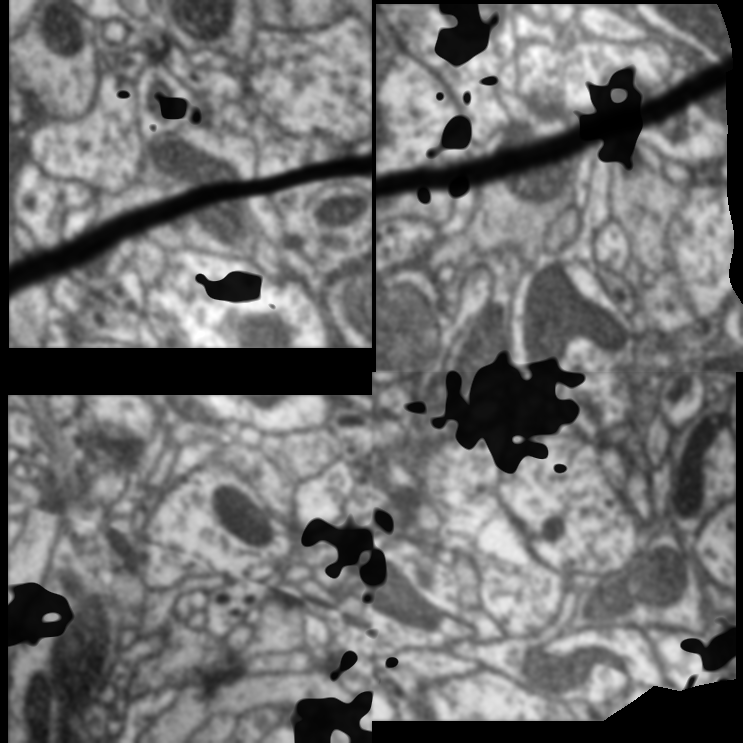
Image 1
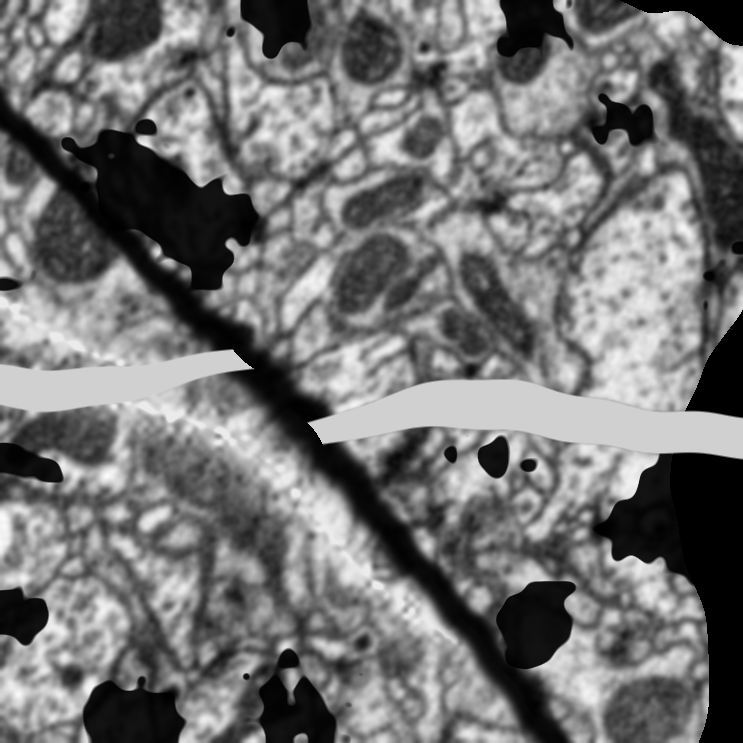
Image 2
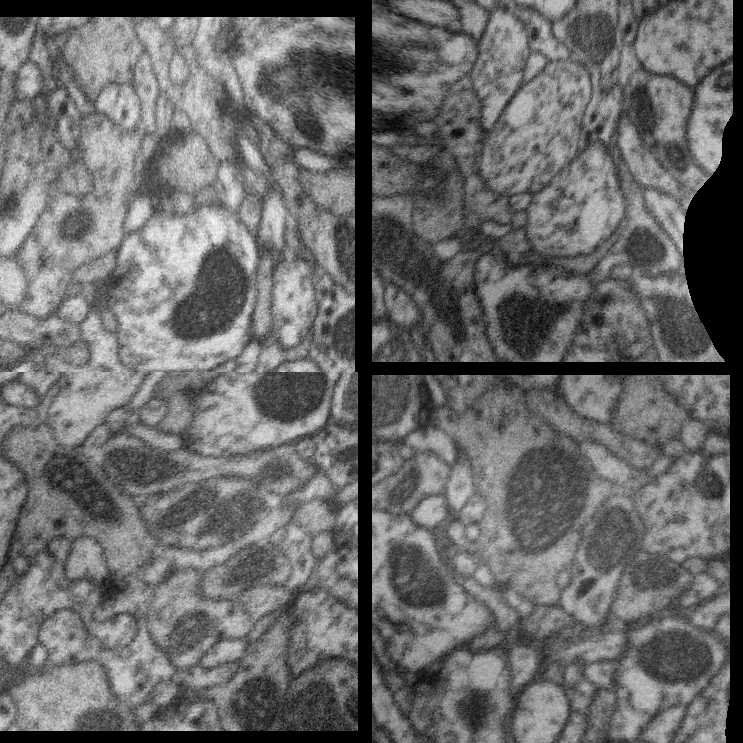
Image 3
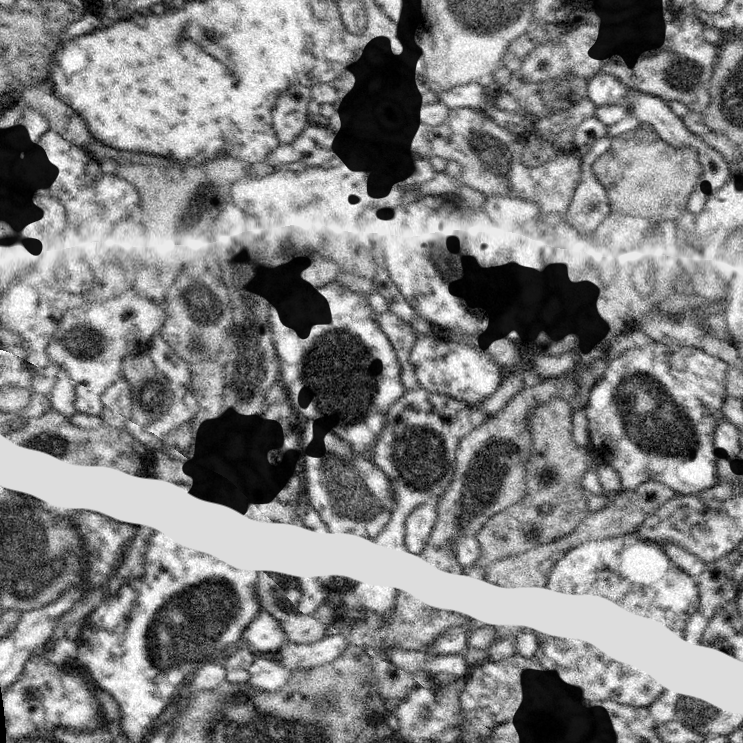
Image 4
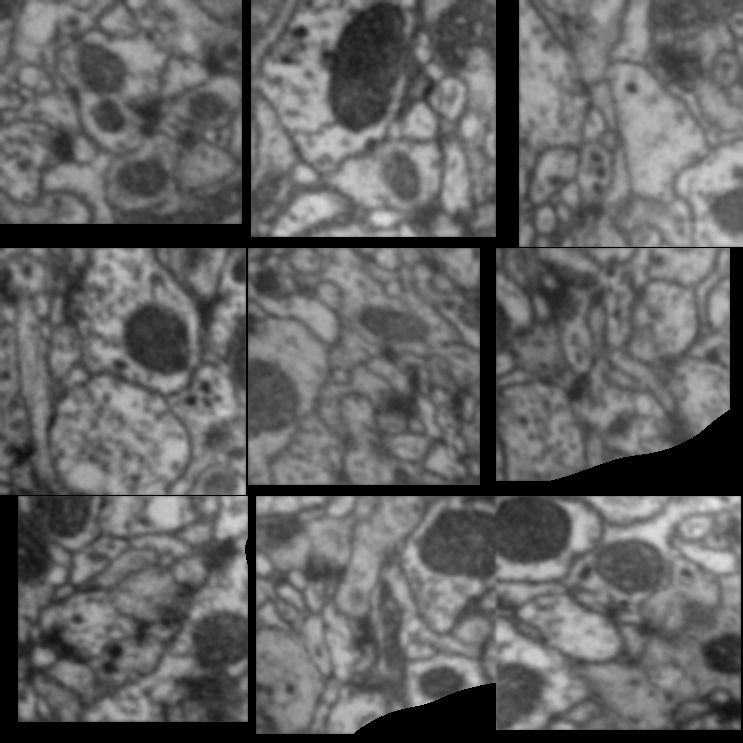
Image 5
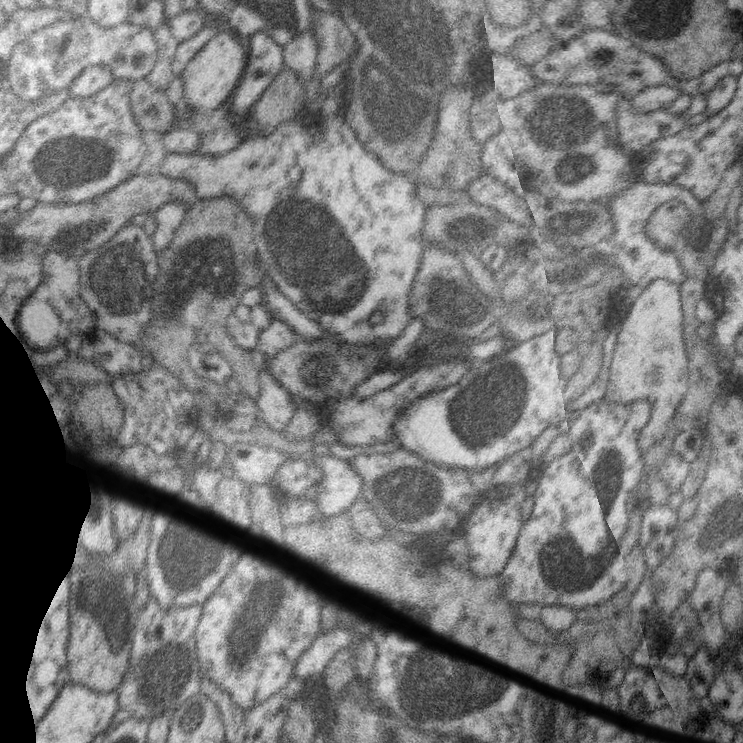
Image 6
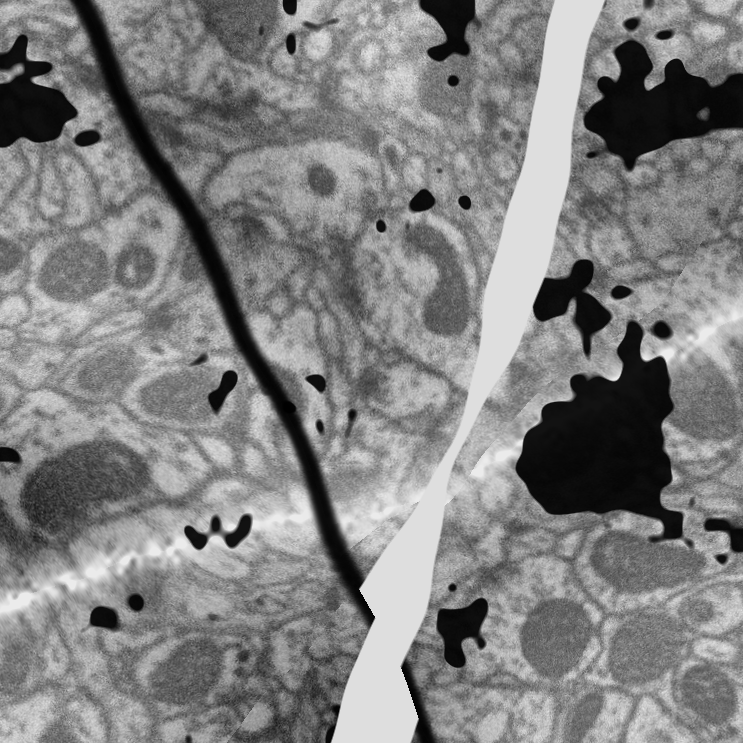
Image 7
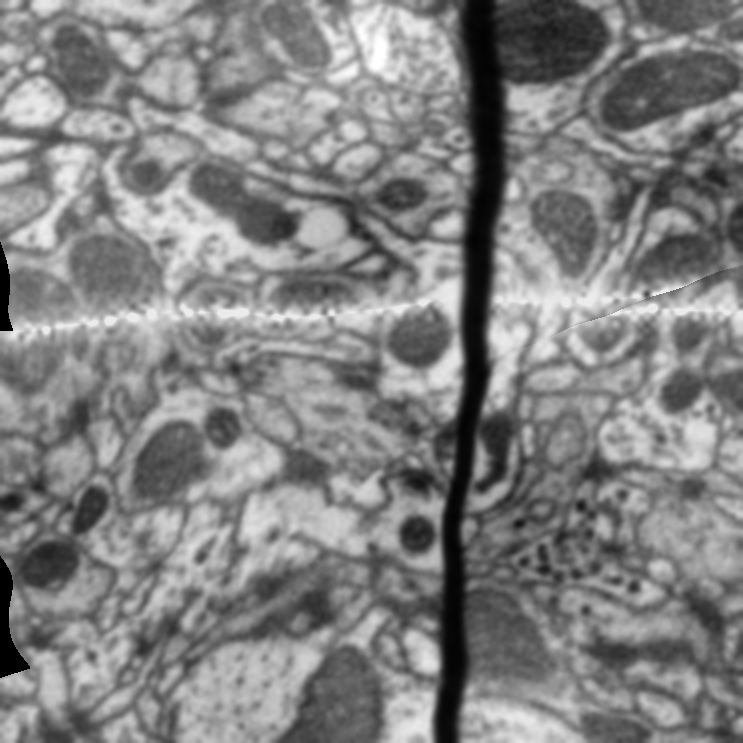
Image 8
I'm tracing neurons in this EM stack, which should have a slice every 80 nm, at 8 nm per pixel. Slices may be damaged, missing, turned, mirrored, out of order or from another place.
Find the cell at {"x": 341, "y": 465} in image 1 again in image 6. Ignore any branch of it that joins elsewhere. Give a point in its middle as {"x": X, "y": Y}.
{"x": 492, "y": 533}

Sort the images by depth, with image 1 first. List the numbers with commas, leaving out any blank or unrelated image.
1, 2, 3, 4, 5, 6, 7, 8

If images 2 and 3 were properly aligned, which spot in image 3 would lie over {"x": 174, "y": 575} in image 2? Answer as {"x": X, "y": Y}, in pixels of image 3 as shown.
{"x": 441, "y": 199}

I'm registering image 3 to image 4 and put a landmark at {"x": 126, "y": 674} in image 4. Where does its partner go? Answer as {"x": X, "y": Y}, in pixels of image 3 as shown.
{"x": 448, "y": 632}

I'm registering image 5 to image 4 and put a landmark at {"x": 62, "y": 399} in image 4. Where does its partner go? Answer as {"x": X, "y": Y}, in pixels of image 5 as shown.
{"x": 111, "y": 3}

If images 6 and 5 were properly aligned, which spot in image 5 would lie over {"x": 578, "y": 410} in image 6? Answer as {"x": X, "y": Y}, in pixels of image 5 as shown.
{"x": 742, "y": 140}

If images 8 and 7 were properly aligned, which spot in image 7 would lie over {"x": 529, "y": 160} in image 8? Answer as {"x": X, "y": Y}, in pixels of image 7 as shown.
{"x": 527, "y": 523}

